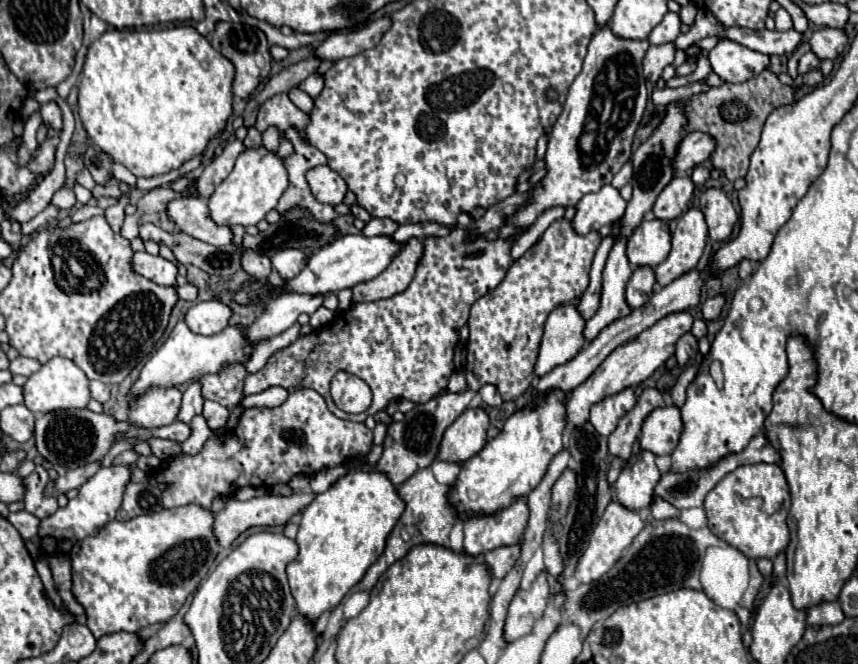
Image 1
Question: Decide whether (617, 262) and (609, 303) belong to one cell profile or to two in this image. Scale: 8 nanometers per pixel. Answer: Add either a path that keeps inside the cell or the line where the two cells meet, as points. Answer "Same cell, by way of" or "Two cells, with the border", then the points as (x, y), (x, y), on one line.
Same cell, by way of (611, 274)

